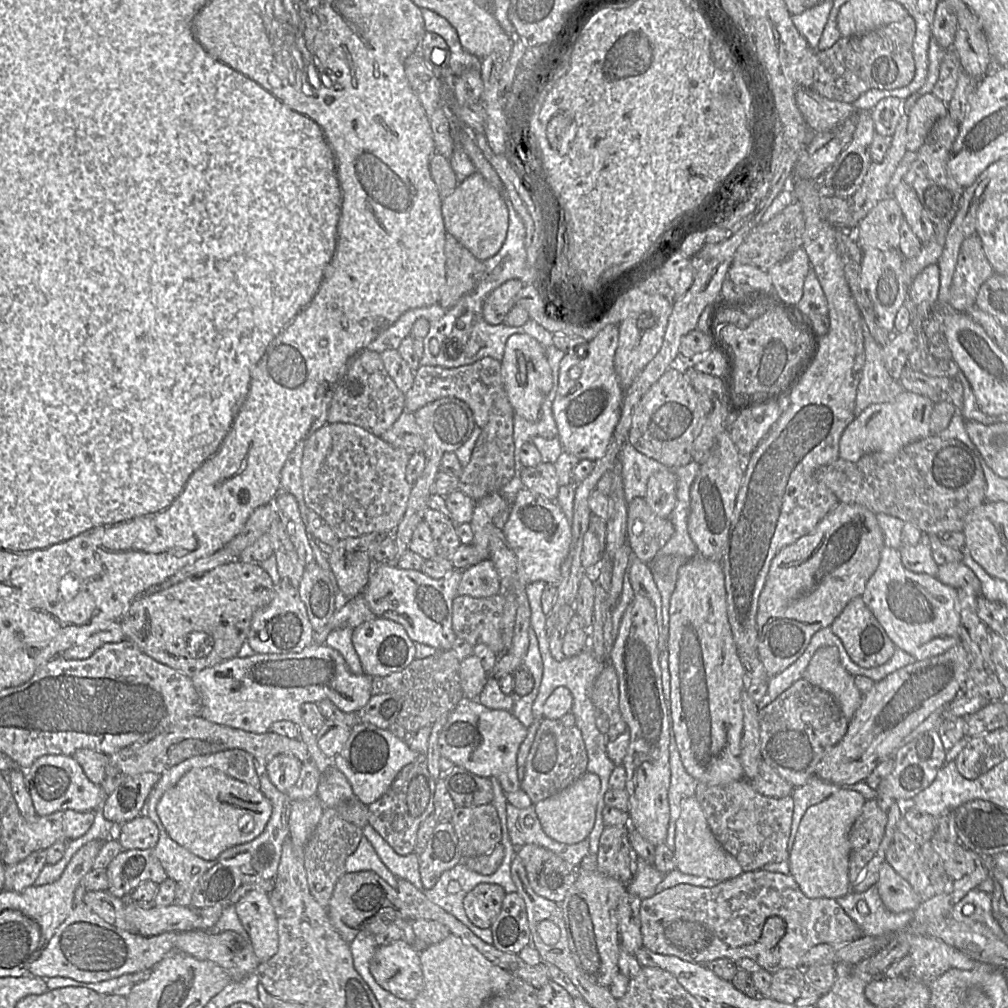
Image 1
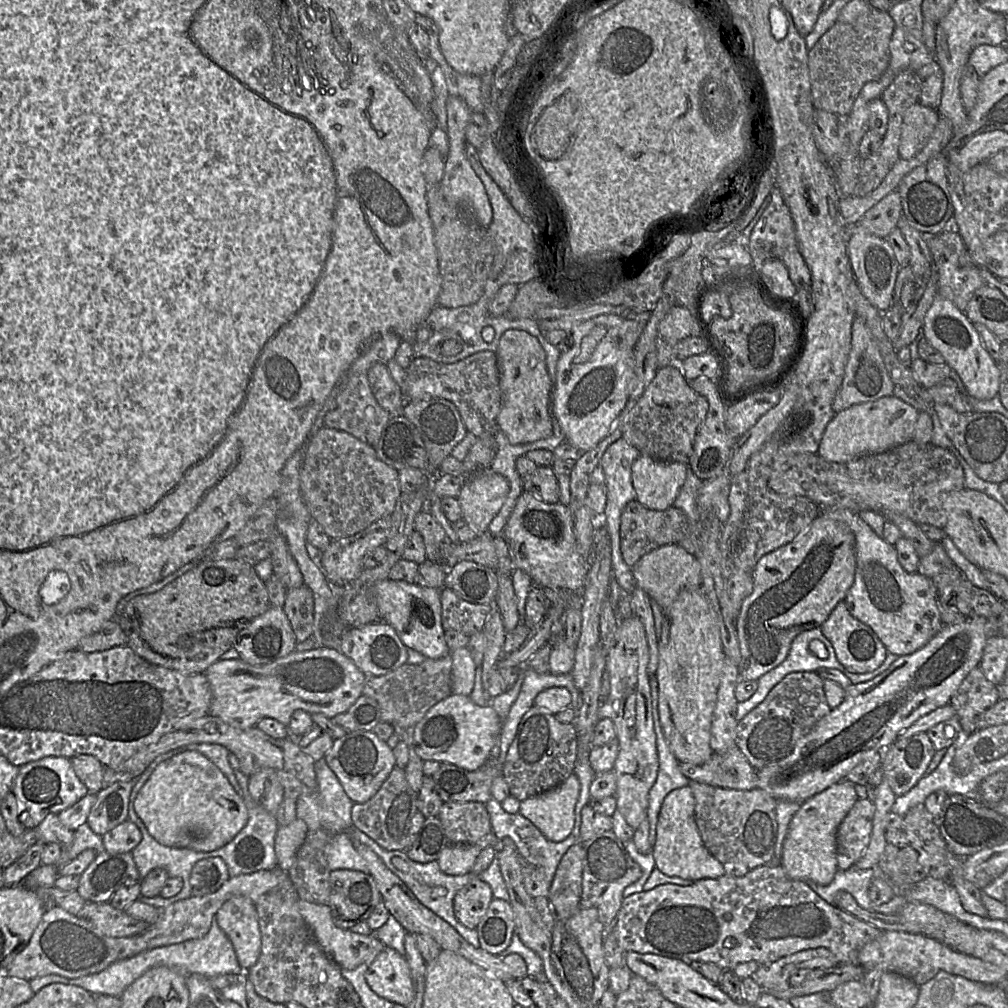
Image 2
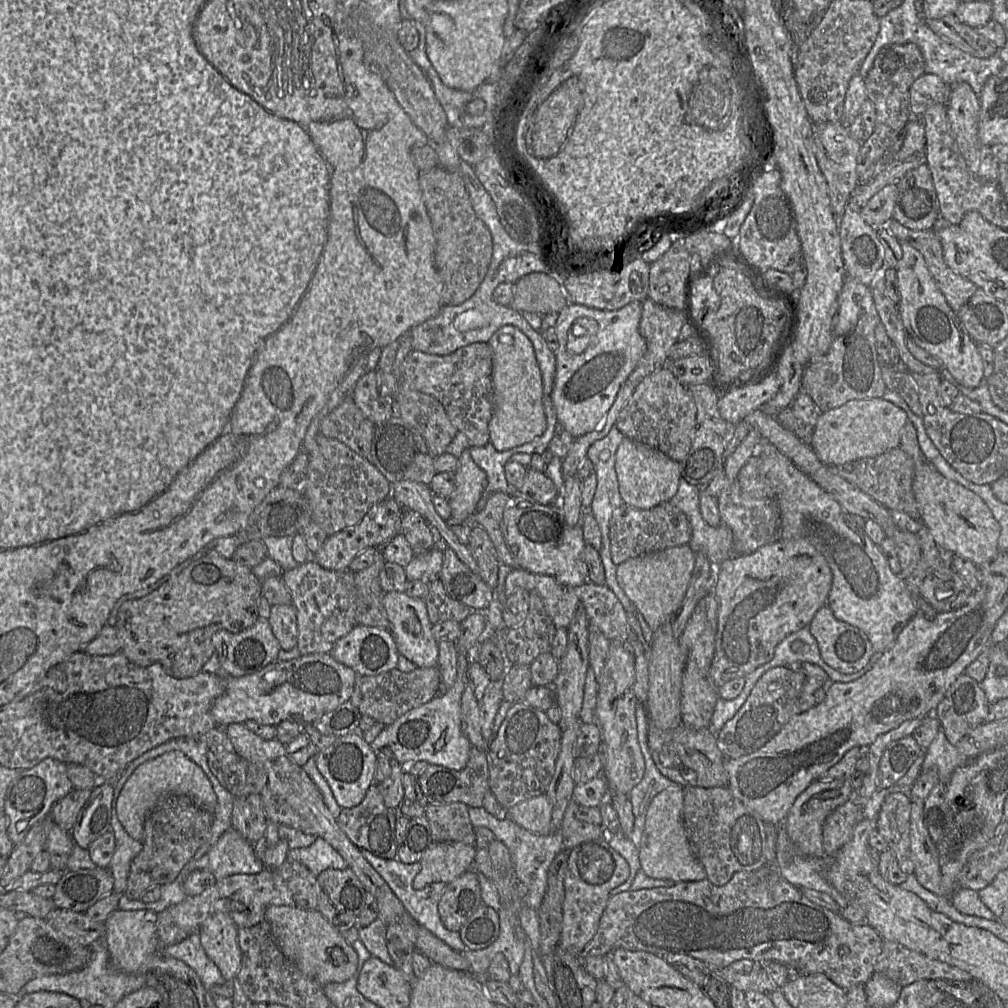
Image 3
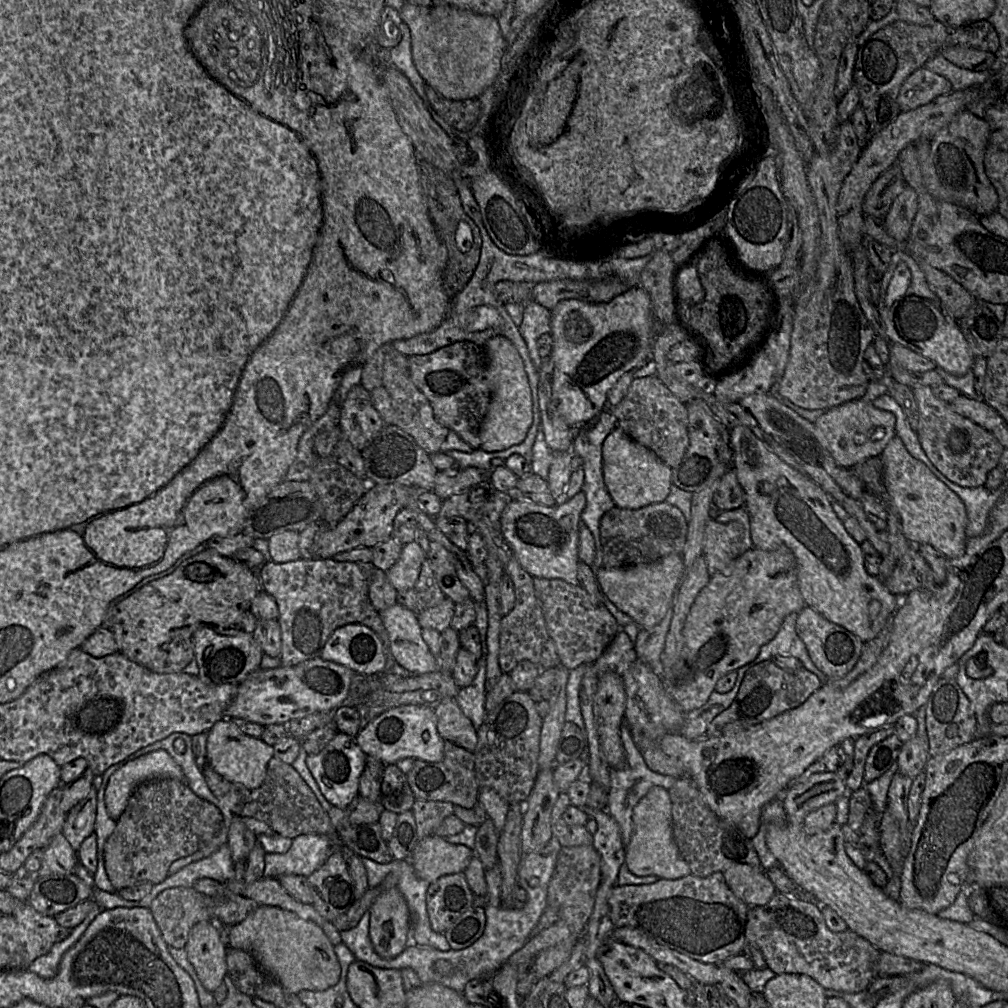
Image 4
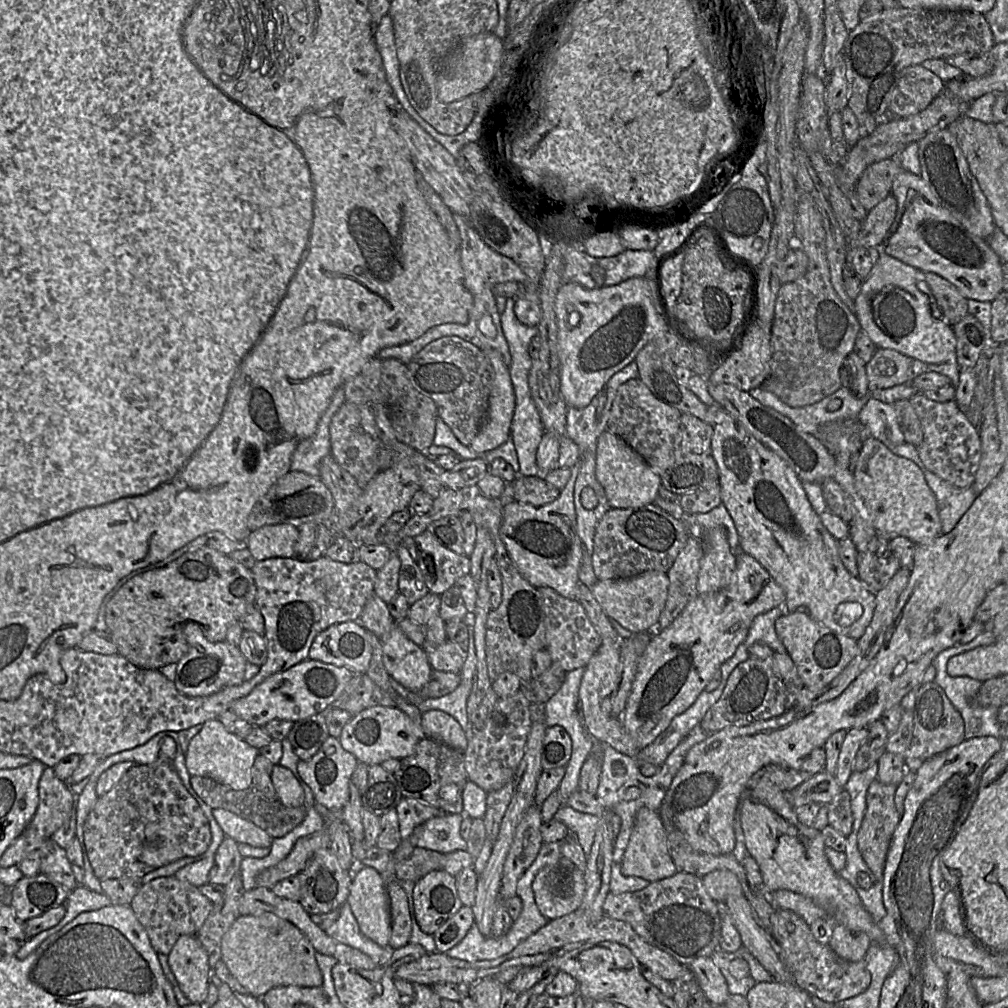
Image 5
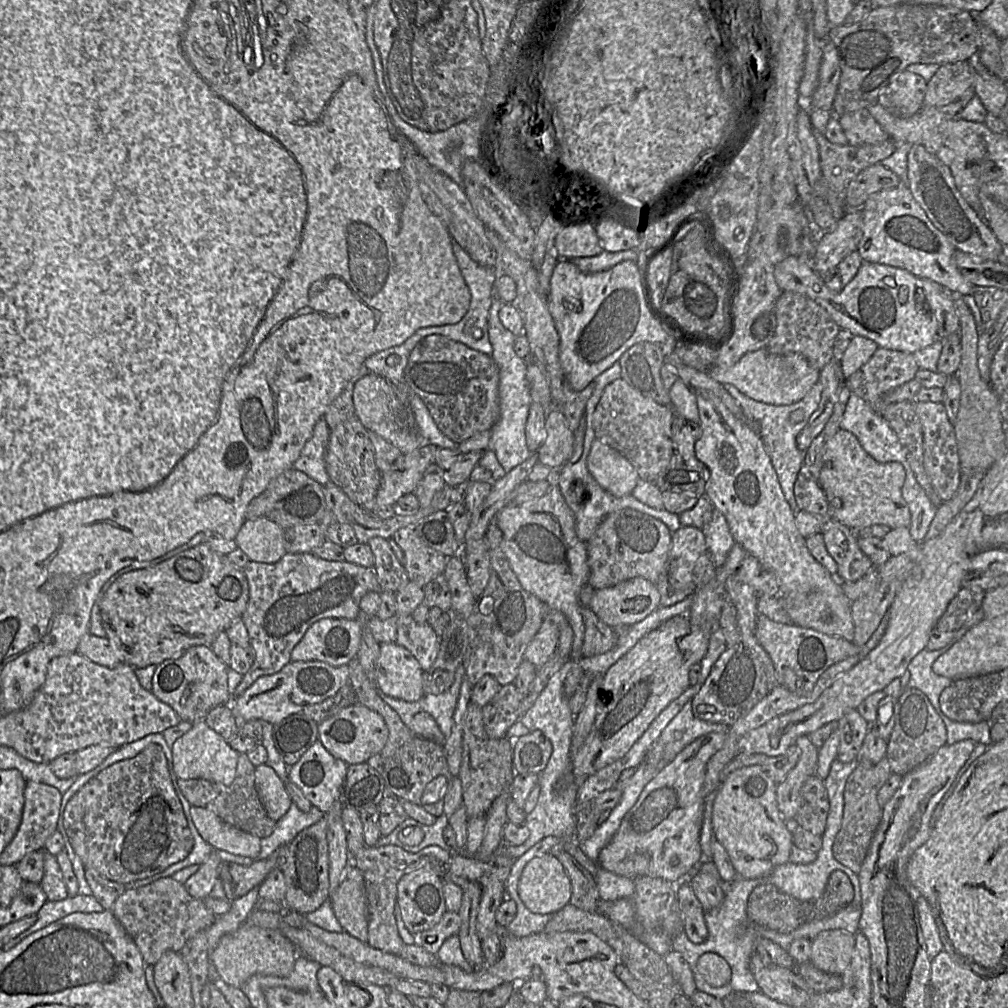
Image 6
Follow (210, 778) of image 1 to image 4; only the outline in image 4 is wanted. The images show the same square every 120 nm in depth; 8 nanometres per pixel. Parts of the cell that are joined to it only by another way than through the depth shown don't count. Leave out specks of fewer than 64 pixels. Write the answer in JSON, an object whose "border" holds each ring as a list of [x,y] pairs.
{"border":[[[157,750],[129,761],[108,780],[104,801],[109,816],[115,821],[121,816],[135,788],[142,782],[170,777],[183,780],[181,767],[165,750]]]}

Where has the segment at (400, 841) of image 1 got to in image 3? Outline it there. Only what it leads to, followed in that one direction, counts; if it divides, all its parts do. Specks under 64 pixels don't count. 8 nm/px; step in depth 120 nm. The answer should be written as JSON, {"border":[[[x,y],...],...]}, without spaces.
{"border":[[[373,783],[367,791],[363,801],[352,808],[342,808],[337,817],[340,828],[345,832],[349,840],[359,849],[368,850],[377,857],[384,859],[397,858],[399,841],[395,838],[397,819],[402,812],[399,808],[388,808],[379,789],[378,783]]]}

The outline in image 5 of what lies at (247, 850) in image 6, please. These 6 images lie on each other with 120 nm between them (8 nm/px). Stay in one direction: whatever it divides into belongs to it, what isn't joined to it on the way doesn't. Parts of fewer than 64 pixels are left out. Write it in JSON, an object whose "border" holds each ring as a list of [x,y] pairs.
{"border":[[[213,809],[212,815],[225,836],[238,844],[262,848],[271,846],[273,838],[252,822],[223,809]]]}

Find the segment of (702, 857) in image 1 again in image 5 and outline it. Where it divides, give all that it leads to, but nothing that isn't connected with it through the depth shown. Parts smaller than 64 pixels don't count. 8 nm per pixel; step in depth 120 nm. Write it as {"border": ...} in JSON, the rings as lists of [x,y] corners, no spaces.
{"border":[[[643,806],[637,811],[632,835],[621,862],[626,875],[638,876],[650,882],[671,877],[679,872],[670,855],[667,832],[658,810]]]}

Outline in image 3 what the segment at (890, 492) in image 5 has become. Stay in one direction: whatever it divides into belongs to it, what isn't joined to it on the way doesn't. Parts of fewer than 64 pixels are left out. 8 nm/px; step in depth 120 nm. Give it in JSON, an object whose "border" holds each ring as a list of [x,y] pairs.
{"border":[[[910,422],[901,431],[899,447],[914,462],[912,490],[921,510],[921,522],[937,546],[977,566],[993,560],[1000,552],[998,541],[1001,527],[983,499],[971,490],[941,475],[925,460],[918,444],[917,431]]]}

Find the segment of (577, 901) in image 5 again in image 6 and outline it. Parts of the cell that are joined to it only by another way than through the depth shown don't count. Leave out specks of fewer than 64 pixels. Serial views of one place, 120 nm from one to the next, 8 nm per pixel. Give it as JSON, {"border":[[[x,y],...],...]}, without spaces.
{"border":[[[545,854],[525,866],[518,893],[530,911],[555,914],[570,904],[571,881],[561,861],[553,854]]]}

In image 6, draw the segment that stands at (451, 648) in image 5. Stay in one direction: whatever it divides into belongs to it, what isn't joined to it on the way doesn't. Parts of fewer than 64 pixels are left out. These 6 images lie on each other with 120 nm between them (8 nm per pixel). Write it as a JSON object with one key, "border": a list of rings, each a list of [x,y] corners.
{"border":[[[395,615],[397,636],[395,643],[408,649],[423,671],[433,664],[437,653],[437,634],[427,623],[420,624],[411,615]]]}

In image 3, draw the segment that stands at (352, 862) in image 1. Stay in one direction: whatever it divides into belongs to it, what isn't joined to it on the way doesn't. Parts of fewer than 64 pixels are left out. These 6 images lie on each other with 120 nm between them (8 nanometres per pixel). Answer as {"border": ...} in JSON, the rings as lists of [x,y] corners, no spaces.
{"border":[[[319,837],[308,847],[290,850],[287,861],[302,863],[315,876],[326,869],[348,868],[342,856],[327,841]]]}

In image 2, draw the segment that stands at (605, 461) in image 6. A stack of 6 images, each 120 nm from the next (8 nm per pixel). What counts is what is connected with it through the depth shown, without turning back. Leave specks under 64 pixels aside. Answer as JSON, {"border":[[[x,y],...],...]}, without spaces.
{"border":[[[642,454],[631,466],[636,500],[645,507],[663,511],[673,506],[686,479],[687,465],[660,461]]]}

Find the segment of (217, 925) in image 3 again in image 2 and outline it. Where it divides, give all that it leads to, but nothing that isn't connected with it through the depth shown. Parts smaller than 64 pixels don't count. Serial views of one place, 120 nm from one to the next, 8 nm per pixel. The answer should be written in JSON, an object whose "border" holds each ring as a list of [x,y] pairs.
{"border":[[[246,896],[233,897],[219,908],[214,921],[230,939],[241,968],[250,969],[261,952],[255,902]]]}

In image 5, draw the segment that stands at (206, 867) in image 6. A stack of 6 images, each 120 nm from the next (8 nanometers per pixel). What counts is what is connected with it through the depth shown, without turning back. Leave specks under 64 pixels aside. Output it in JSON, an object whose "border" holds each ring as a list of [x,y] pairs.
{"border":[[[226,837],[214,854],[214,864],[209,872],[210,884],[225,886],[239,872],[242,855],[239,852],[238,843]]]}

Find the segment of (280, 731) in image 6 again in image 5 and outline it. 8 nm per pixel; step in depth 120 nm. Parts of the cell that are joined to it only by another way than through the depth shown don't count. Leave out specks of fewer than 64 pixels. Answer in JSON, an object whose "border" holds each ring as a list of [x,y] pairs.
{"border":[[[317,714],[294,722],[286,741],[300,761],[308,761],[330,737],[324,714]]]}

